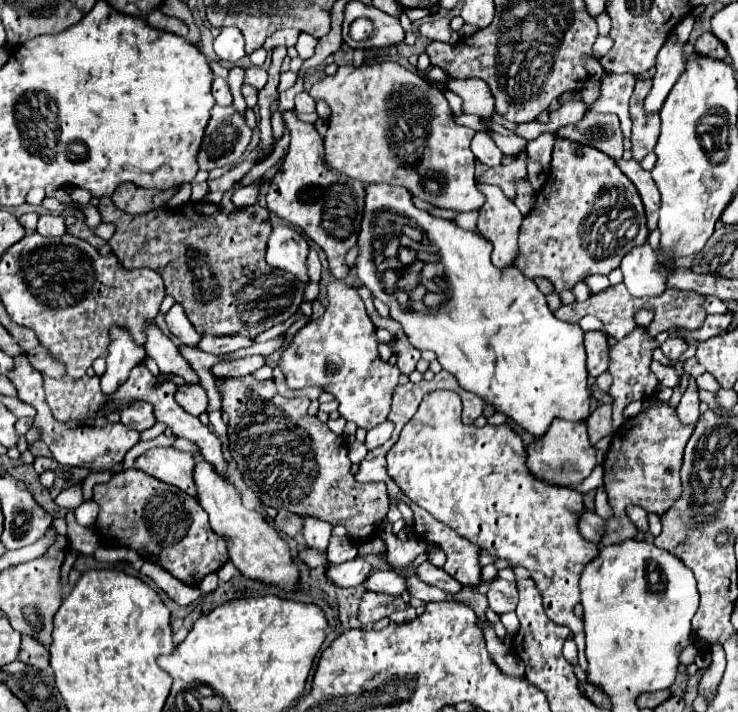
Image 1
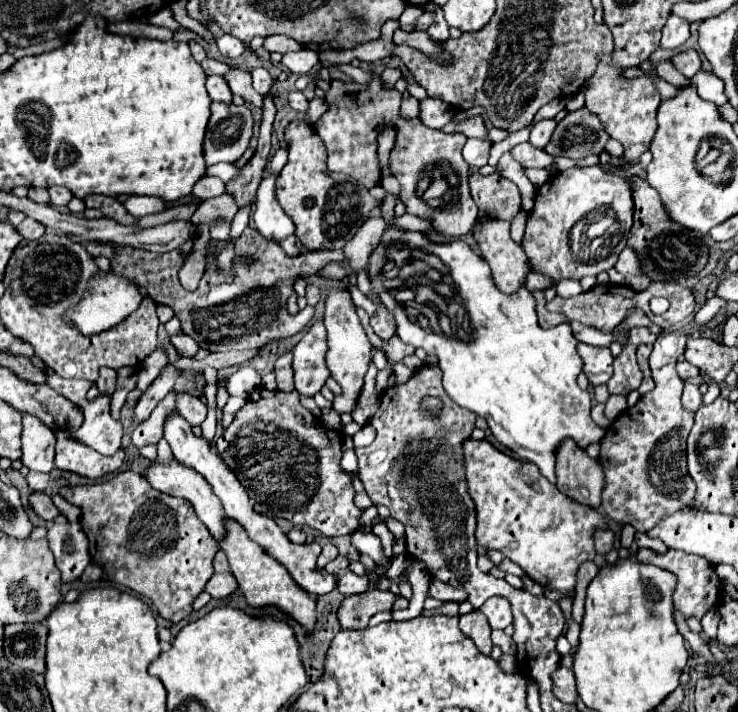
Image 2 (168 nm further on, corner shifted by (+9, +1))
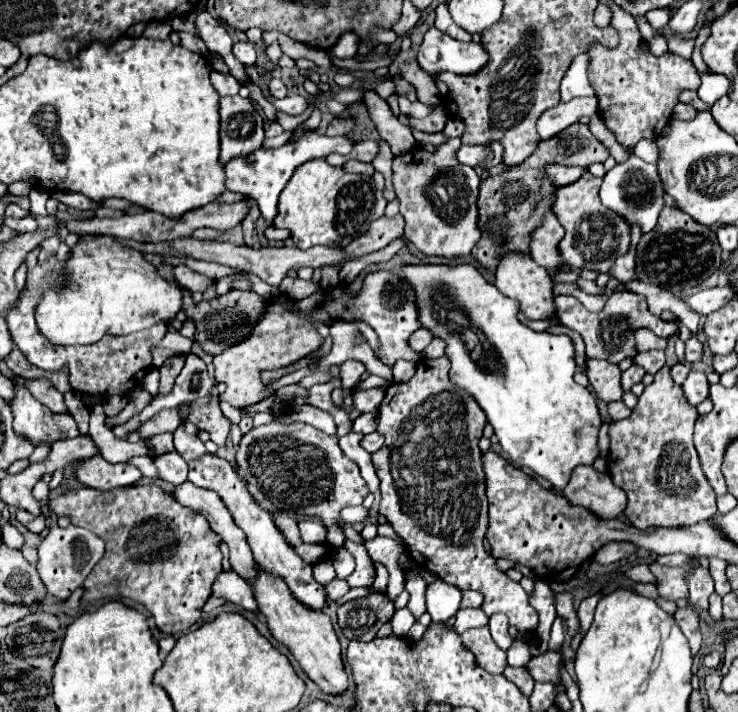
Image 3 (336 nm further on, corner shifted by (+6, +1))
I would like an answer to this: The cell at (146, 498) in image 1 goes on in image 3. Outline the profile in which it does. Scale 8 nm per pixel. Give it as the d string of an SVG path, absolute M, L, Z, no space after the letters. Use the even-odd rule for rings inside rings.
M138 484L130 488L118 488L114 492L78 488L58 496L56 500L50 500L50 510L58 518L70 516L70 522L74 526L88 528L106 542L104 558L94 566L94 570L82 584L84 602L110 600L116 596L130 598L142 604L152 614L156 628L164 634L184 634L192 624L200 620L202 606L212 594L212 584L222 572L222 552L218 548L220 538L214 530L210 530L202 514L180 506L172 494L164 492L156 484Z

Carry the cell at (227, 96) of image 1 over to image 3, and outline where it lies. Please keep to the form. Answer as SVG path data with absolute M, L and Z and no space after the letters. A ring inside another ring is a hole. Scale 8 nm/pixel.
M212 72L212 86L216 88L216 92L220 96L236 96L240 90L240 82L230 76L230 74L220 74L220 72Z

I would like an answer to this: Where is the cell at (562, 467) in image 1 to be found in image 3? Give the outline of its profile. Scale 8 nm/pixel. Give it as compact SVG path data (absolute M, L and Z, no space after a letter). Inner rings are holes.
M578 466L562 492L572 506L582 506L602 520L618 518L628 502L624 490L608 474L596 472L592 466Z

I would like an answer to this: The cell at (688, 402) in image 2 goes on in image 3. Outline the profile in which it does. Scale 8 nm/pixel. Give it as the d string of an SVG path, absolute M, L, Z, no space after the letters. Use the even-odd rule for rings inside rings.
M692 370L692 372L688 374L688 378L684 380L682 388L684 388L684 394L686 394L688 402L690 402L692 406L696 406L696 404L700 404L700 402L704 402L704 400L708 398L708 388L710 388L710 384L708 384L708 378L706 378L704 372Z

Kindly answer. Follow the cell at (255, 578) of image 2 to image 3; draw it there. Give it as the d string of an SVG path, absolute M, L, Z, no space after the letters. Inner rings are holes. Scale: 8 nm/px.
M258 568L258 578L254 582L254 596L260 612L266 616L272 636L292 652L304 674L320 688L320 692L332 696L340 696L342 692L346 692L348 674L344 670L340 642L332 628L330 616L314 612L304 604L300 604L298 600L294 600L286 582L280 582L280 578L272 576L270 572L264 572L262 568Z

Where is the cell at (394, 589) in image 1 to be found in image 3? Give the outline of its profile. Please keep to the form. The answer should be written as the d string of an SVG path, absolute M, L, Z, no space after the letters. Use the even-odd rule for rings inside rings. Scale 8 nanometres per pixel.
M334 578L330 584L326 584L326 598L328 600L338 600L340 596L344 596L350 590L350 586L346 584L346 580Z

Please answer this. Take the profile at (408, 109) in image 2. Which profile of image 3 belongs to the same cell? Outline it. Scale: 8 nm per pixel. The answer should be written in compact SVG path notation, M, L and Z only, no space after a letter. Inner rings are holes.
M385 140L379 141L380 151L372 161L374 169L381 172L385 178L385 188L393 190L392 184L392 162L394 155L389 144Z

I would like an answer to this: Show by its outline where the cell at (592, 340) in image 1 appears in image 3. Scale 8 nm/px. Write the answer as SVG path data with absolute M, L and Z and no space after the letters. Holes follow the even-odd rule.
M588 360L588 378L596 396L604 402L620 400L624 390L620 384L620 368L606 360Z

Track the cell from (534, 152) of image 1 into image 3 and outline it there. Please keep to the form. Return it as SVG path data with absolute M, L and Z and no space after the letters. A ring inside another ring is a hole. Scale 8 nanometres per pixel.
M596 96L590 98L572 98L570 102L556 104L552 110L546 110L538 118L538 134L542 140L548 140L568 126L576 124L582 116L592 116L598 110Z

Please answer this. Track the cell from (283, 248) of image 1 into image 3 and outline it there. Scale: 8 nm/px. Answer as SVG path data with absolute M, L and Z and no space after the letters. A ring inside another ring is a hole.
M306 132L298 140L288 142L280 148L258 148L252 154L232 158L232 162L226 164L226 188L232 192L240 192L244 196L252 196L258 202L262 216L268 222L272 222L278 212L278 196L284 190L284 186L288 184L288 180L292 178L292 172L300 164L304 164L312 158L324 158L332 152L348 154L348 152L352 152L354 144L356 142L348 136L326 136L326 134L318 134L318 132Z

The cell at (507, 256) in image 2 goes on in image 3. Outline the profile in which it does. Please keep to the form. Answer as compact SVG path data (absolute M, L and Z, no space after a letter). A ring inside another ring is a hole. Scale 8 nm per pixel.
M508 254L508 256L504 256L498 270L496 270L494 284L502 294L516 300L520 304L520 310L528 318L532 318L532 320L554 320L558 316L556 306L554 306L552 276L544 268L536 266L536 262L532 258L528 258L528 254Z

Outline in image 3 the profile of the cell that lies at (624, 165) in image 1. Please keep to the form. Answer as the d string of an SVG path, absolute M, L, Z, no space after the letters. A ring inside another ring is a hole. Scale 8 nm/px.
M664 206L664 210L662 210L658 226L650 234L644 234L640 238L640 244L636 248L636 274L638 274L638 278L642 282L660 286L660 288L674 292L674 294L680 294L684 288L692 288L692 286L702 284L706 278L710 278L720 268L720 264L722 264L722 248L716 240L716 232L704 224L698 224L694 218L690 218L682 210L672 210L668 206Z

